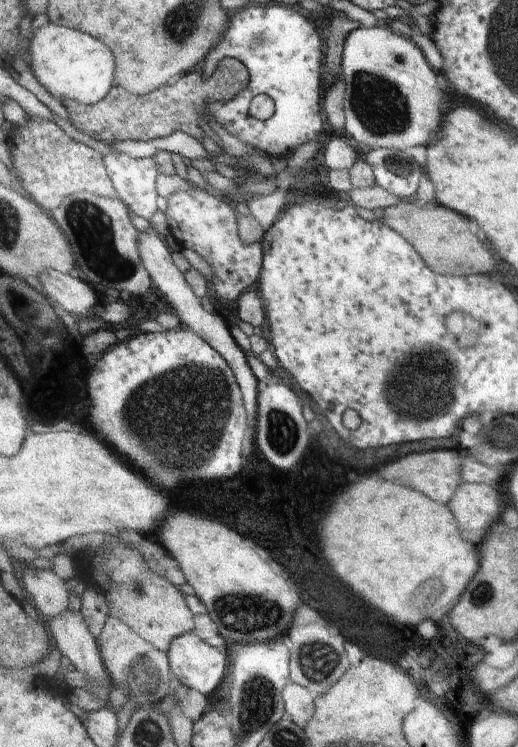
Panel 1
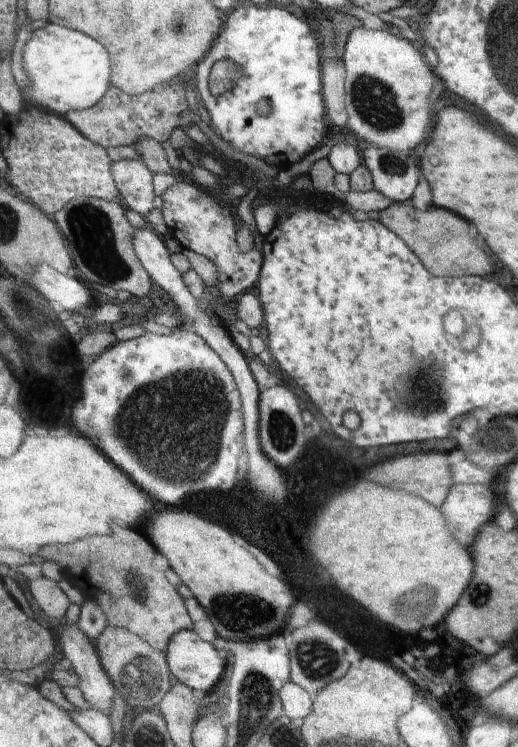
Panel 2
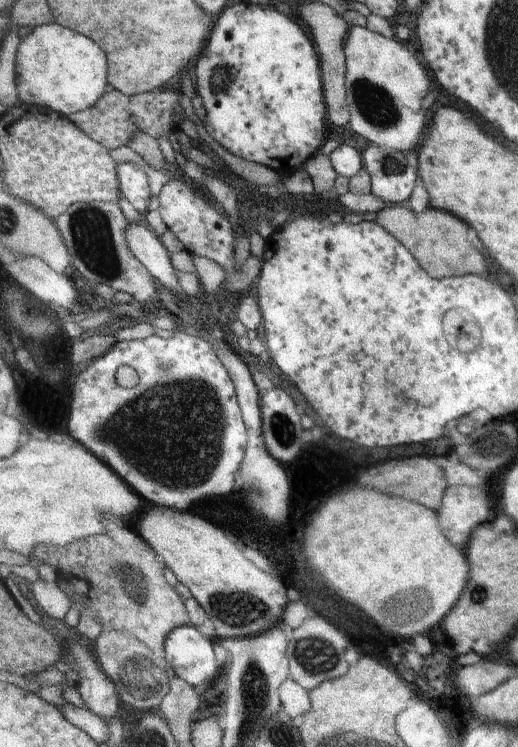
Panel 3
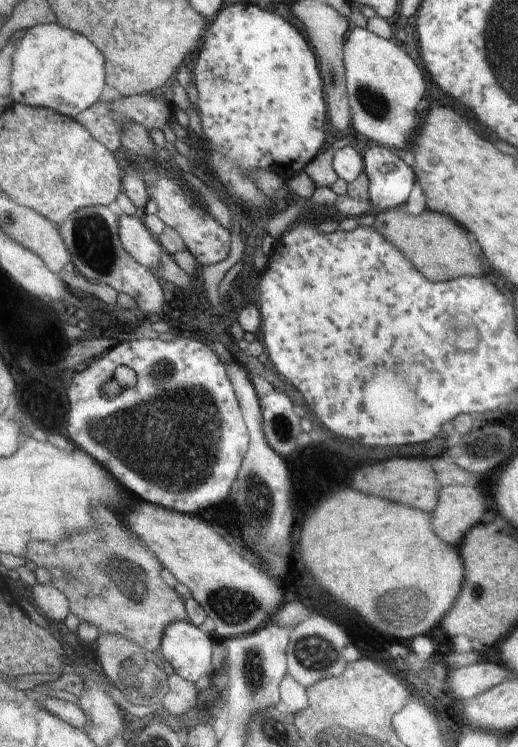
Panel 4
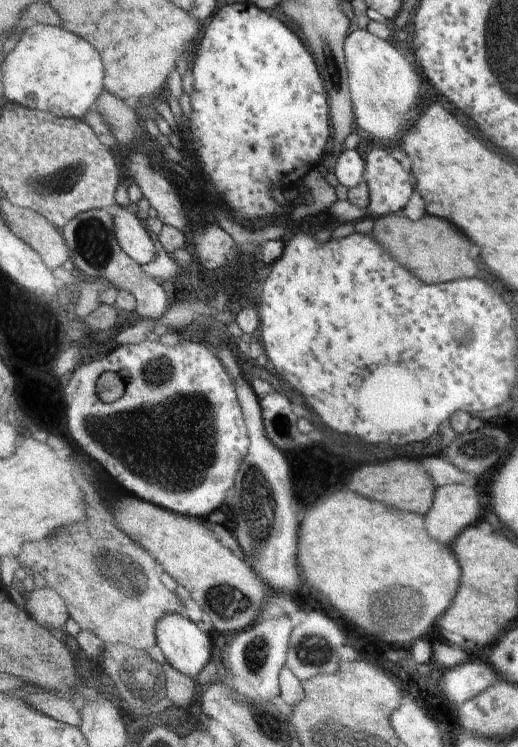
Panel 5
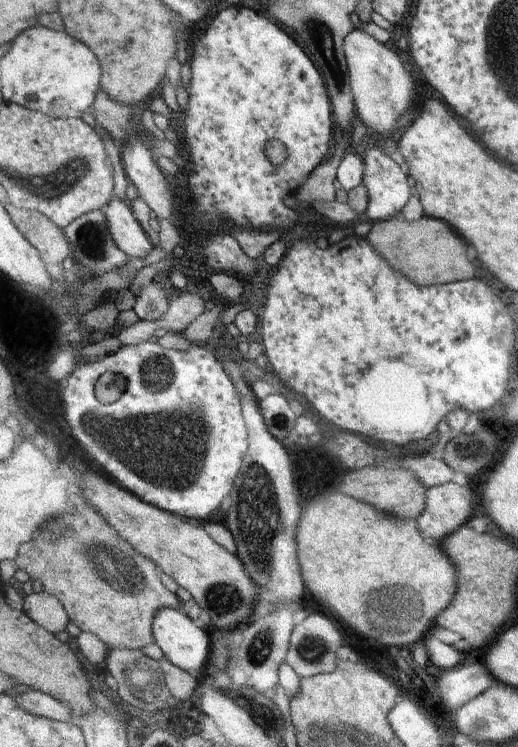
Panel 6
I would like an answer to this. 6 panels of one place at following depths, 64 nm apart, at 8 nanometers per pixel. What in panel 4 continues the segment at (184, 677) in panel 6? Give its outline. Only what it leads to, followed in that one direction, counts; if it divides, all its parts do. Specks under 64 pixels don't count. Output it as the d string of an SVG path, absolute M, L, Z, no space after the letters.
M177 672L169 674L169 692L163 698L163 708L171 712L171 716L181 718L187 712L191 712L199 700L199 692L195 688L194 682L183 678Z

